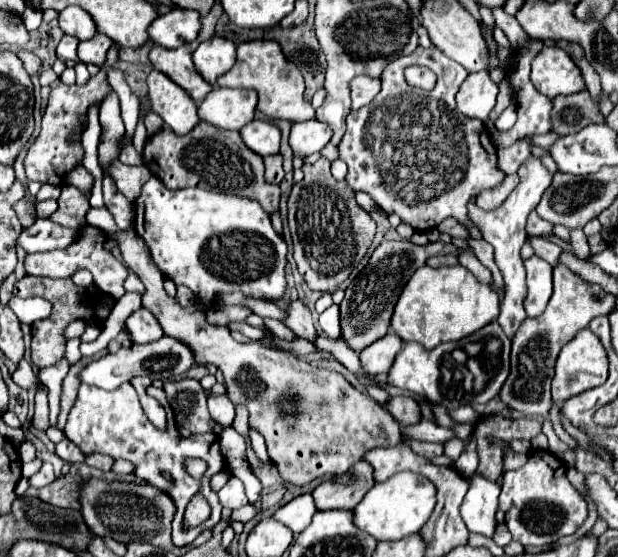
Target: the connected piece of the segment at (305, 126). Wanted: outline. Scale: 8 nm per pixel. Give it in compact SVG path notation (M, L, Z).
M320 120L296 122L290 132L290 146L296 156L308 156L320 152L332 138L332 130L328 124Z

